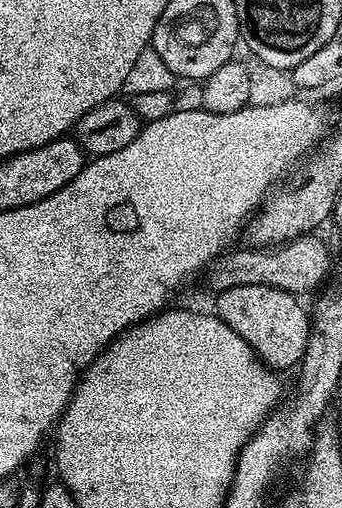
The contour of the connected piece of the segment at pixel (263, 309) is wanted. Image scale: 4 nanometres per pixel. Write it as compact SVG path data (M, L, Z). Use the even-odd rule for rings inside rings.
M241 284L228 290L218 291L214 295L214 313L237 336L241 336L255 350L256 356L268 368L282 372L298 367L305 356L307 341L311 335L311 320L308 311L303 311L303 306L296 295L278 290L272 286L261 284Z

